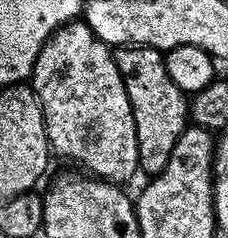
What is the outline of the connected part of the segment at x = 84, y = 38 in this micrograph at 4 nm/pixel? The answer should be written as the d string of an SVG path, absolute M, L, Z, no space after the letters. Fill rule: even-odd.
M86 21L67 22L47 37L47 42L35 61L29 86L35 91L35 97L39 99L39 107L43 109L47 144L54 153L56 150L65 161L75 165L72 167L101 178L104 182L127 184L134 174L140 173L137 128L133 124L133 112L129 104L129 96L125 92L125 84L121 80L121 72L117 72L112 47L100 40L87 27Z

